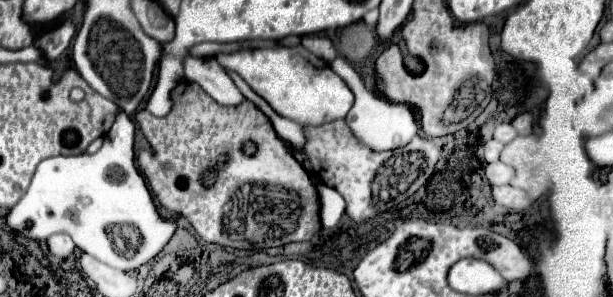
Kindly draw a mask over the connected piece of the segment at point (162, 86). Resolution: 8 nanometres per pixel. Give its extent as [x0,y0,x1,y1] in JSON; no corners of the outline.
[146,80,173,116]

